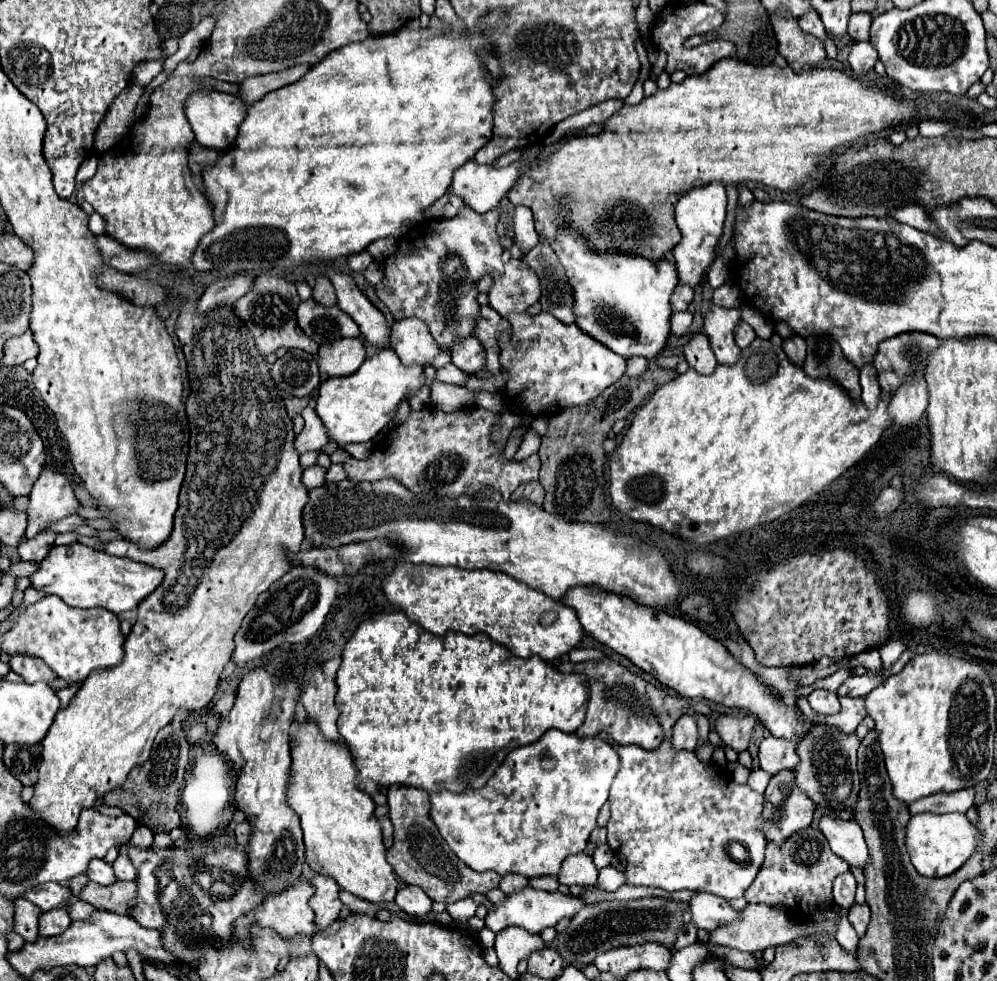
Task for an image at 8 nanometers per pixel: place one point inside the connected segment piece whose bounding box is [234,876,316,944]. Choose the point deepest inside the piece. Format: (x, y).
(289, 909)

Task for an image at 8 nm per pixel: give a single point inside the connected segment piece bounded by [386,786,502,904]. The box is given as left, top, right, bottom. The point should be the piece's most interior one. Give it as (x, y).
(419, 855)

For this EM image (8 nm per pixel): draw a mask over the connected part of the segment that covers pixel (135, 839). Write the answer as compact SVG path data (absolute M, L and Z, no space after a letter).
M138 826L136 830L134 830L134 834L130 839L130 844L134 844L134 846L139 848L145 848L151 846L154 840L154 832L150 830L150 828L144 828L144 826Z

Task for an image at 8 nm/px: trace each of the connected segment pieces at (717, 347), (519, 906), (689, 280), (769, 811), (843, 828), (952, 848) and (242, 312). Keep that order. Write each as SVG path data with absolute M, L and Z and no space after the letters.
M712 306L704 318L704 334L720 364L734 364L742 352L734 342L734 328L738 322L740 310L722 306Z
M526 886L520 892L512 892L512 896L506 896L502 902L494 904L494 908L488 910L488 914L486 914L486 926L492 928L492 932L496 932L496 934L508 926L518 926L532 934L538 934L548 926L556 926L564 916L572 918L582 906L584 904L576 896L562 894L562 892L544 892L544 890Z
M706 184L702 188L686 192L678 204L676 204L676 222L682 232L680 244L674 248L674 258L676 258L676 268L678 268L678 282L696 286L702 280L702 274L706 266L714 258L714 246L718 244L722 236L722 226L724 226L724 216L726 216L726 192L724 184Z
M784 770L772 776L766 788L764 804L764 826L762 832L768 840L780 844L794 832L812 824L814 802L796 788L794 770Z
M822 816L818 828L824 832L824 836L836 856L846 860L852 868L864 870L868 866L870 852L864 842L862 830L858 828L858 824L854 820Z
M916 814L906 826L906 848L918 874L942 878L956 872L974 852L978 832L974 824L960 814Z
M258 276L254 282L254 288L246 296L242 296L234 304L234 308L236 308L236 314L242 320L246 320L246 326L256 338L256 346L260 352L270 354L286 346L286 348L300 348L310 354L316 354L318 344L308 336L304 336L304 332L296 324L298 304L300 304L300 296L292 282L286 282L284 278L276 278L276 276Z

